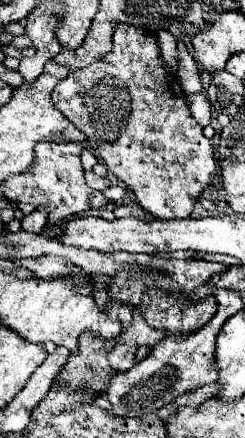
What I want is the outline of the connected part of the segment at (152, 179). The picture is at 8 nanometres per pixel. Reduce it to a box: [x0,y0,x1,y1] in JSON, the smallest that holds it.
[52,23,218,221]

